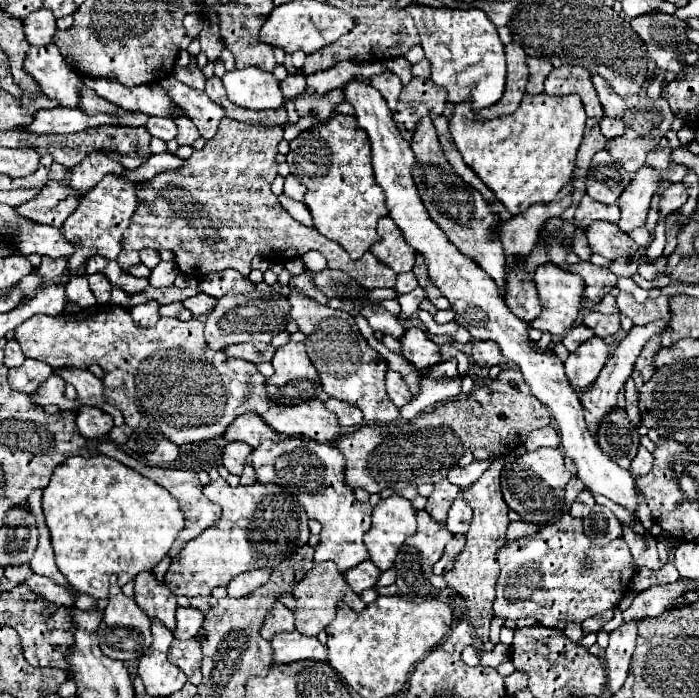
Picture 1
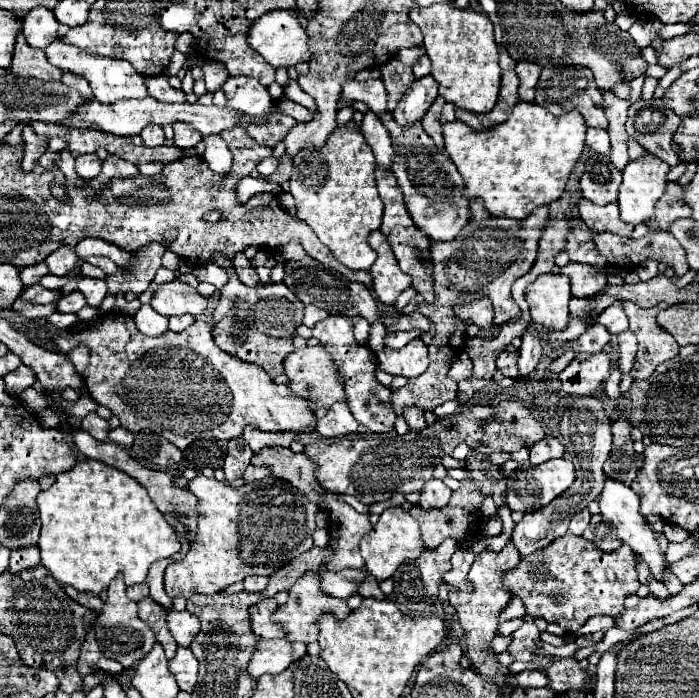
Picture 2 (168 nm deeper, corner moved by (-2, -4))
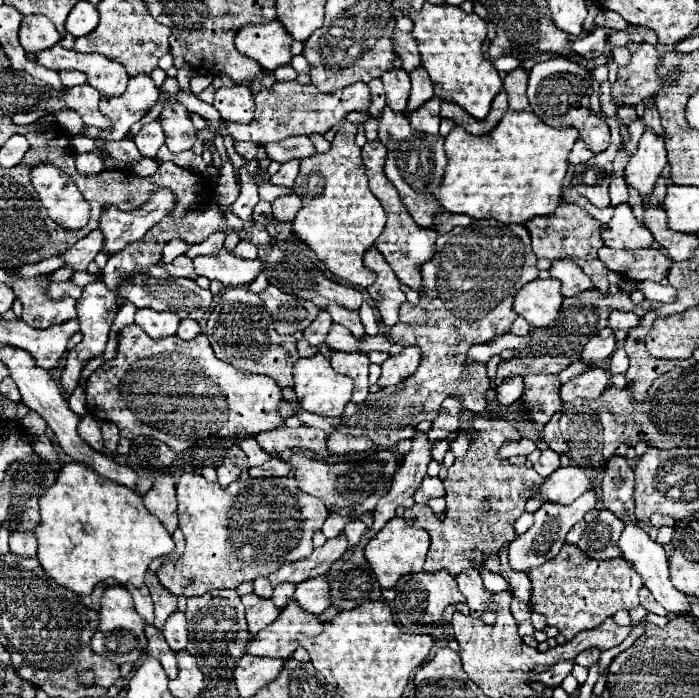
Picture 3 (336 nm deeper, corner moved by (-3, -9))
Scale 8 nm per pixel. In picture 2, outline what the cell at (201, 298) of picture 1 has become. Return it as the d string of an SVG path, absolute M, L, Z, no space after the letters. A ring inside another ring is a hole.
M176 278L175 280L161 284L155 292L155 298L151 300L151 306L165 316L201 316L207 310L209 300L195 294L195 290L187 290L187 284Z

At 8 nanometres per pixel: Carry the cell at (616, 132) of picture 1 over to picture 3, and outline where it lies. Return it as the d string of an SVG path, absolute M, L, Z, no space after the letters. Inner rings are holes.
M578 139L578 141L574 143L570 155L568 155L568 163L570 163L570 165L580 165L580 163L586 163L592 155L594 155L594 153L588 151L588 149L584 147L584 143Z

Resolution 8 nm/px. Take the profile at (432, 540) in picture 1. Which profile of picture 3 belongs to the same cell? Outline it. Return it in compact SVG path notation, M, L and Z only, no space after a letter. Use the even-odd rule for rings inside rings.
M438 571L434 575L428 573L412 573L396 583L396 599L394 599L394 617L400 625L438 625L442 621L442 613L448 605L464 603L464 595L458 591L456 581L446 573Z

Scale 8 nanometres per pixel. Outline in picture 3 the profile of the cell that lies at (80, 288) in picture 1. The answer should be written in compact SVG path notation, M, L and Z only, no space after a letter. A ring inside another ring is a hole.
M46 275L35 279L10 279L8 287L16 293L16 299L22 303L24 313L22 321L34 329L46 329L56 323L76 319L76 301L70 297L48 299L48 281Z

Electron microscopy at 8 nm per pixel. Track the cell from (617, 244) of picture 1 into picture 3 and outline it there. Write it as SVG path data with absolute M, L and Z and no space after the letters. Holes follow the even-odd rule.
M602 247L598 259L612 271L632 281L662 281L668 277L672 261L660 249L610 249Z

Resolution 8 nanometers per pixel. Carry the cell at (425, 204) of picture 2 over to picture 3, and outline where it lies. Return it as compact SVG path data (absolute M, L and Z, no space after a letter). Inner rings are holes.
M386 107L378 119L378 139L388 147L388 153L386 153L386 165L384 165L384 173L386 177L394 183L394 187L398 189L398 195L406 207L406 211L412 215L412 219L420 225L420 227L430 227L434 229L432 225L432 217L436 211L440 211L440 203L432 197L432 191L436 191L436 187L440 185L442 181L442 175L444 175L444 167L446 167L446 153L444 153L444 137L442 135L426 135L426 133L420 133L420 131L414 131L410 127L410 121L404 117L404 113L394 113L390 107Z

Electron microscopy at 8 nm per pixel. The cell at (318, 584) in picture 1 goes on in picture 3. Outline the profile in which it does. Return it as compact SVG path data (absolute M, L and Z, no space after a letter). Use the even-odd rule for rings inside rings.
M290 603L286 609L280 611L276 623L258 631L244 647L248 655L256 657L274 657L274 659L290 659L298 647L298 633L306 637L316 637L322 631L322 623L316 615L308 615L300 611L296 603Z

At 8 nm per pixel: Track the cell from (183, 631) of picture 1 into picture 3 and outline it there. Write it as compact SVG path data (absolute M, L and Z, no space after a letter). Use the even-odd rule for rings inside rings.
M178 611L172 613L166 619L166 623L162 627L162 633L164 633L164 639L168 641L172 651L184 649L186 643L188 643L188 631L186 631L186 619L184 619L184 615L178 613Z

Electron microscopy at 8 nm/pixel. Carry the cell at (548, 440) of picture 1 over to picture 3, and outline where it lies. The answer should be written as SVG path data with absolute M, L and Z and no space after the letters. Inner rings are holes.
M544 449L542 455L540 455L540 459L534 463L534 469L536 469L544 479L550 477L558 467L560 467L560 455L558 455L556 451L552 451L552 449Z

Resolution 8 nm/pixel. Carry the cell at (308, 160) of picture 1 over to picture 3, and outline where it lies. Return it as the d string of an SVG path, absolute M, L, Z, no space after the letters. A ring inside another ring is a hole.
M346 121L344 131L336 133L328 153L314 155L312 159L304 159L300 163L300 173L298 173L294 191L302 199L302 209L298 211L292 225L294 225L294 235L316 253L316 257L326 265L326 269L330 273L348 281L354 287L366 289L374 283L376 275L372 275L372 271L368 271L364 267L362 257L374 245L374 241L380 237L380 233L384 231L386 215L384 215L384 209L382 209L380 201L374 197L374 193L368 187L368 177L366 177L364 163L362 163L362 157L360 157L360 147L354 143L354 137L356 137L356 125Z

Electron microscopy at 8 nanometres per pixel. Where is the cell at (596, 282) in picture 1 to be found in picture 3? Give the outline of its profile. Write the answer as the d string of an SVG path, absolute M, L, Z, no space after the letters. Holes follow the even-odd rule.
M558 259L550 265L550 275L562 283L562 297L574 297L580 291L592 289L592 281L570 259Z

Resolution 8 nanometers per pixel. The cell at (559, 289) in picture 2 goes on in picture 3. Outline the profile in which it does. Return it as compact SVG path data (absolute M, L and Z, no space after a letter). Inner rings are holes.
M534 279L526 283L514 297L514 311L532 327L548 327L554 323L562 305L558 279Z

